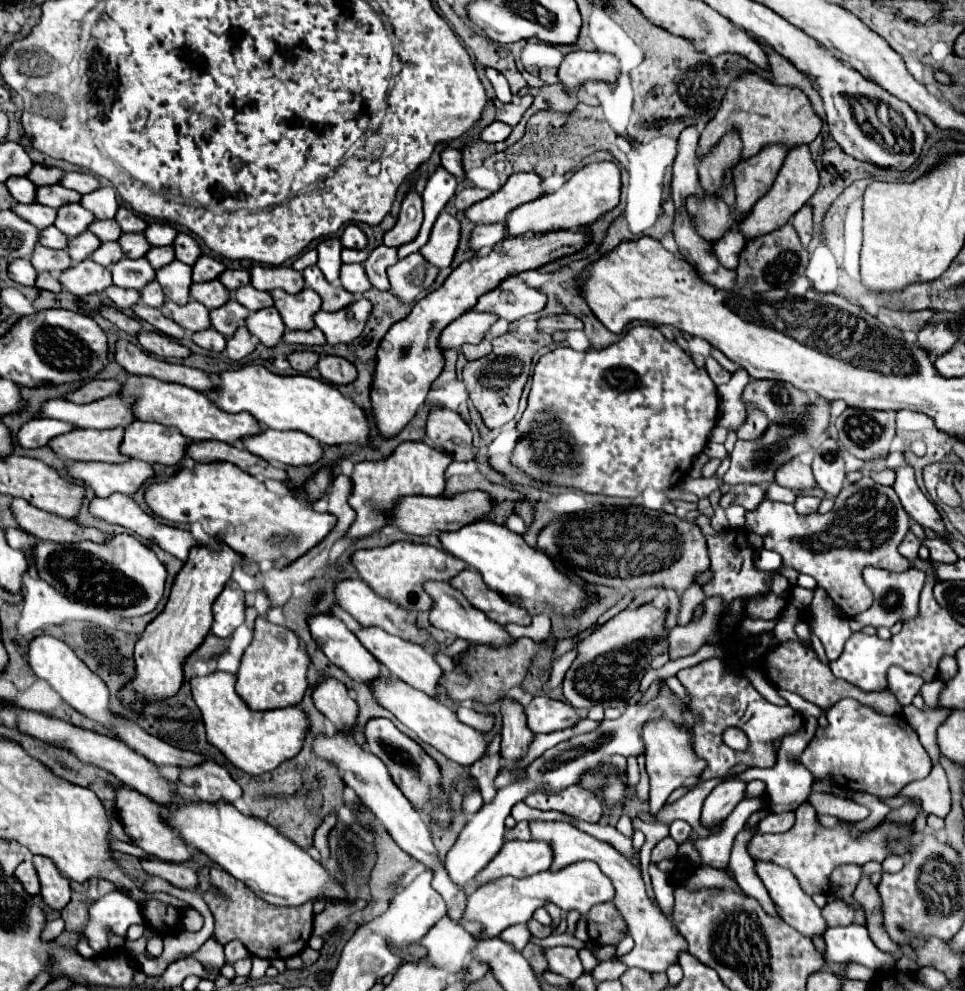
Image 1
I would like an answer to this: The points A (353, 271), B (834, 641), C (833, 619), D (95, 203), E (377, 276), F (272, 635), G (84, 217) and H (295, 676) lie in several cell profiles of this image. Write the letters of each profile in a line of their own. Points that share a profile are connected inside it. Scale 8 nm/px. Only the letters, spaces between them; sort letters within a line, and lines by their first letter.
A
B C
D
E
F H
G

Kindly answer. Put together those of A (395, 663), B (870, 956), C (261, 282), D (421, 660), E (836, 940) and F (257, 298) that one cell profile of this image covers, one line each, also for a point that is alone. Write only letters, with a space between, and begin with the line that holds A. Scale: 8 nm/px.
A D
B E
C
F

